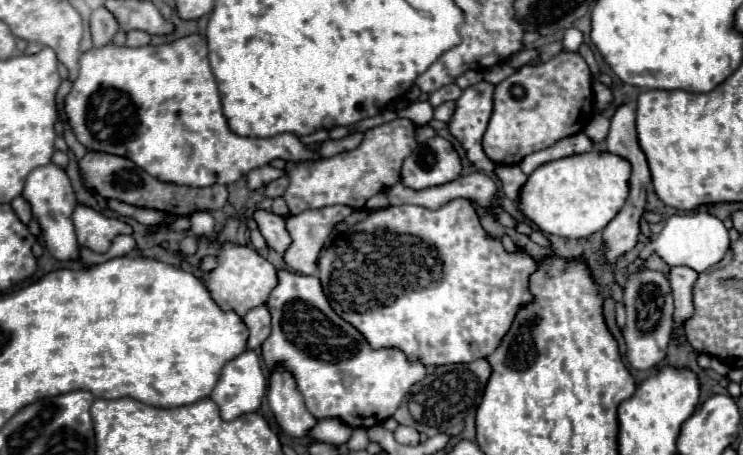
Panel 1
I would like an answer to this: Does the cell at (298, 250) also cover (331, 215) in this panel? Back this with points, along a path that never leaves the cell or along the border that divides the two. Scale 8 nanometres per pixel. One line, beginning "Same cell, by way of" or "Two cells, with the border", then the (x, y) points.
Same cell, by way of (322, 233)

